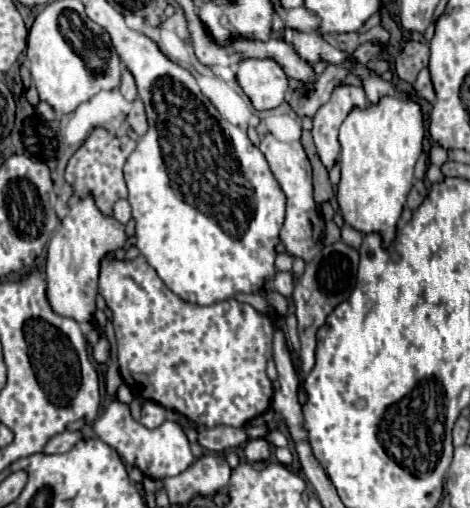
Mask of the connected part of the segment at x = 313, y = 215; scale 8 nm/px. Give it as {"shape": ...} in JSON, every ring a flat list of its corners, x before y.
{"shape":[[266,134,262,138,260,150,264,152,272,174,276,176,276,180,280,182,280,186,288,198,286,220,280,230,280,240,284,242,288,254,310,262,320,250,320,234,324,228,324,220,322,220,320,212,316,208,316,202,312,198,312,170,310,170,310,162,306,158,306,152,300,142,280,142,272,134]]}

